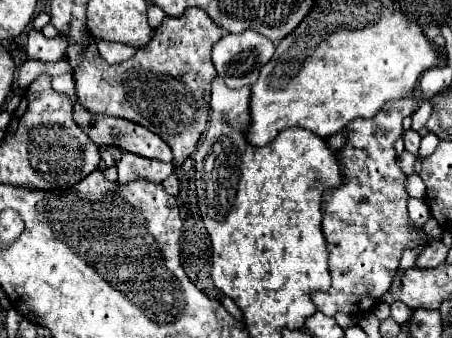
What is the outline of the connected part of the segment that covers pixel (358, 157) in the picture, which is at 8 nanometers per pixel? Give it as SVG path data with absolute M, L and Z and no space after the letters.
M409 98L409 102L395 102L393 106L385 106L377 118L349 122L345 128L347 146L339 152L345 182L323 194L321 208L333 284L327 296L325 292L313 292L313 304L327 316L337 312L355 316L375 308L381 294L389 290L403 252L429 244L429 236L413 226L409 218L407 176L401 172L393 148L395 140L403 134L403 118L411 116L415 106L415 98Z

